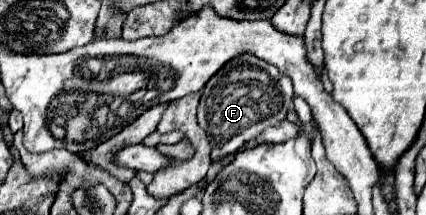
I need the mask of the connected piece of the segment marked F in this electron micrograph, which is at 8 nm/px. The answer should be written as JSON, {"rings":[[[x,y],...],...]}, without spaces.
{"rings":[[[240,54],[226,62],[206,82],[198,106],[198,122],[208,132],[212,146],[212,162],[228,158],[260,132],[282,122],[292,108],[292,98],[292,80],[254,54]]]}

